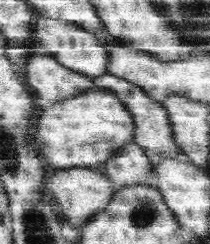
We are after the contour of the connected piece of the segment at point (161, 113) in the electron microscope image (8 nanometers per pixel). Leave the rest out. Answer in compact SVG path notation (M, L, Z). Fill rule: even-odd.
M111 73L95 77L95 87L113 88L119 94L119 98L123 98L127 102L127 106L131 107L131 112L135 116L135 124L137 124L133 142L145 148L147 155L156 165L165 158L178 158L179 155L185 155L181 144L175 140L173 120L171 120L171 114L169 114L169 110L167 110L163 101L151 98L149 92L139 84Z

